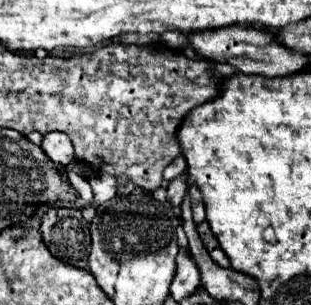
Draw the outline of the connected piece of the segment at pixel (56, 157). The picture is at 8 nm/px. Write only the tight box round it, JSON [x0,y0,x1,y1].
[42,131,76,167]

